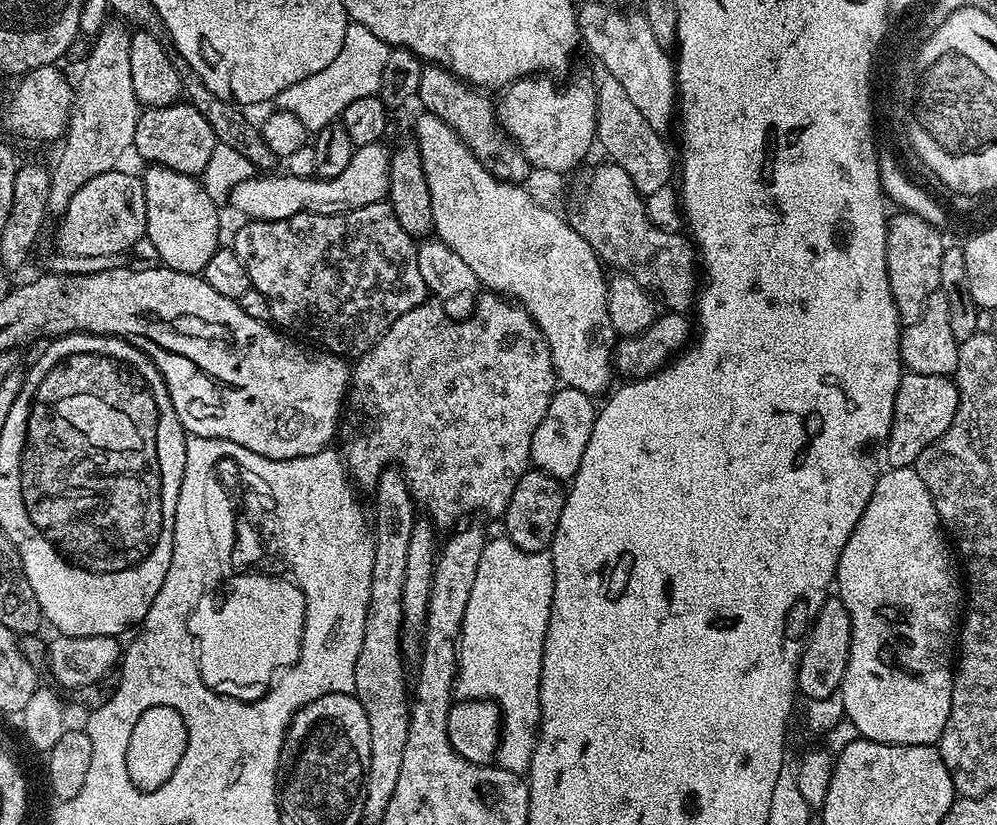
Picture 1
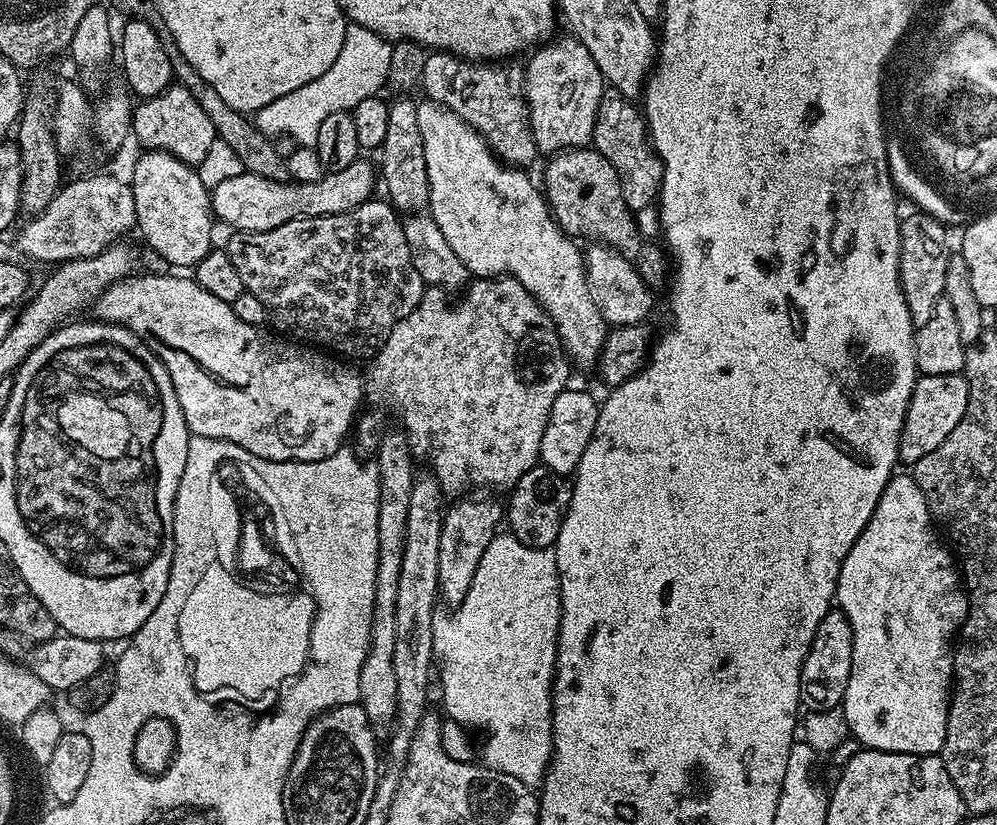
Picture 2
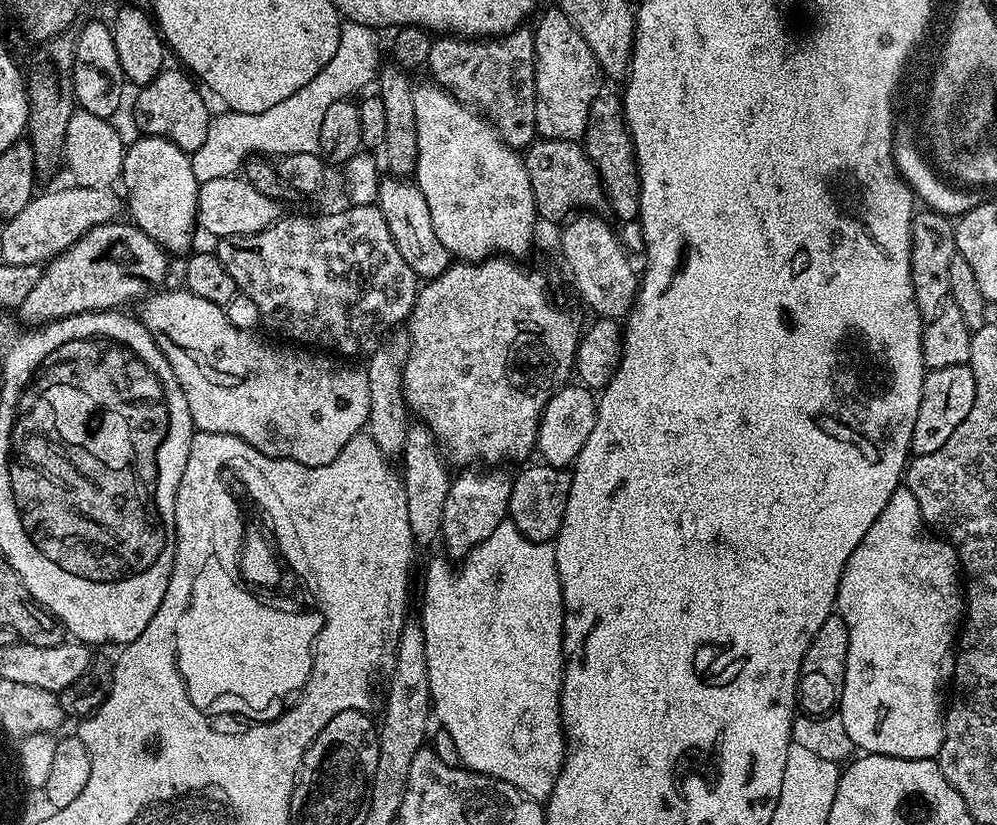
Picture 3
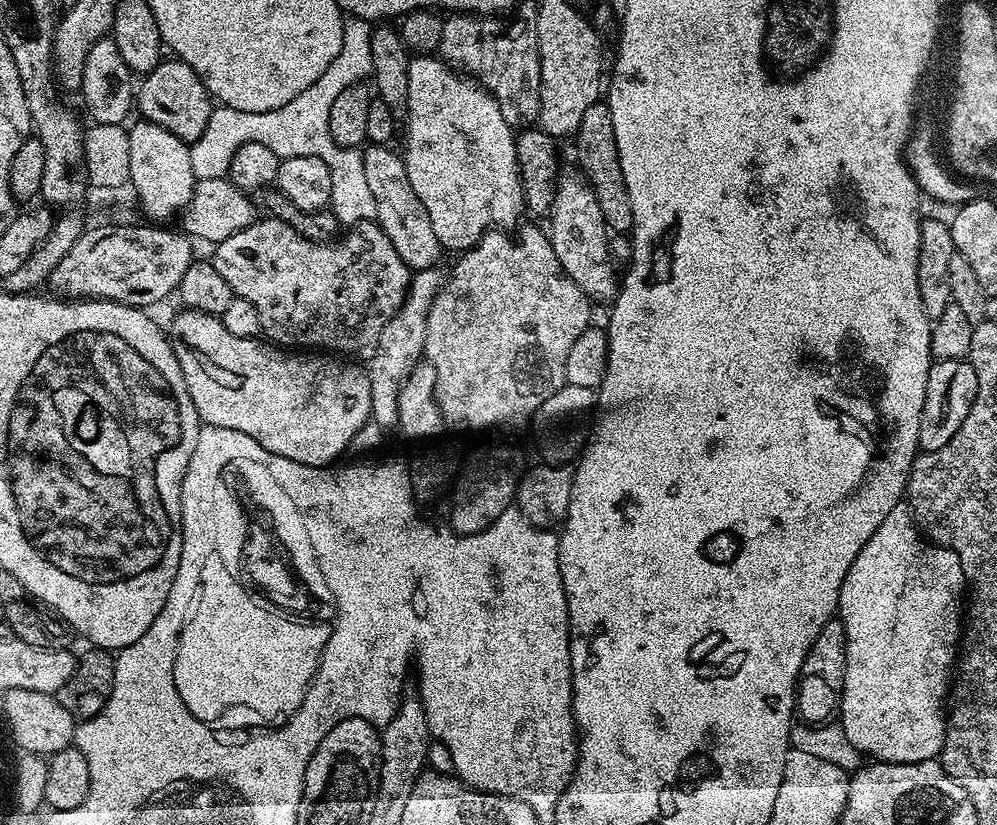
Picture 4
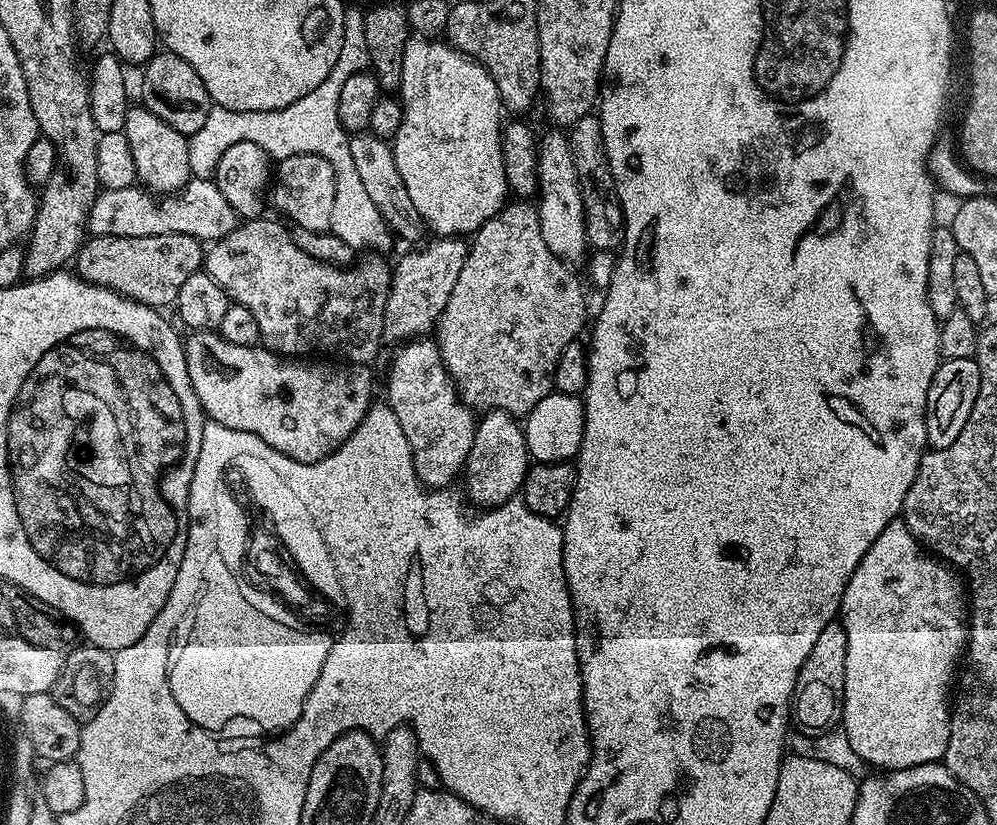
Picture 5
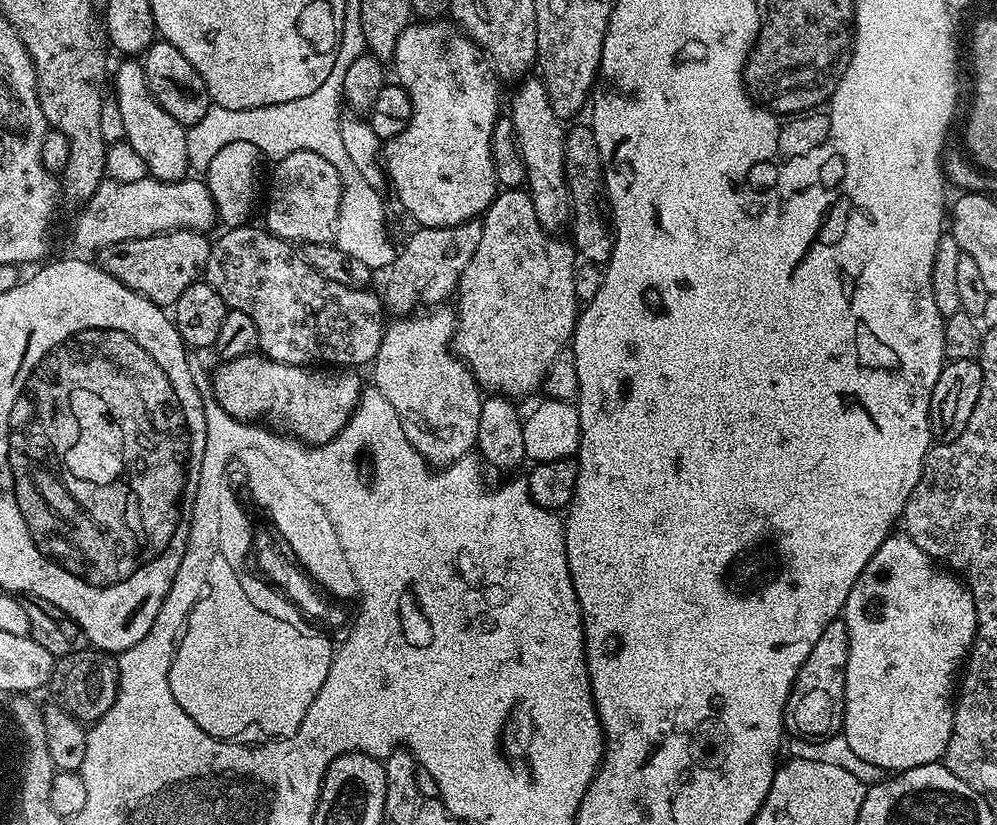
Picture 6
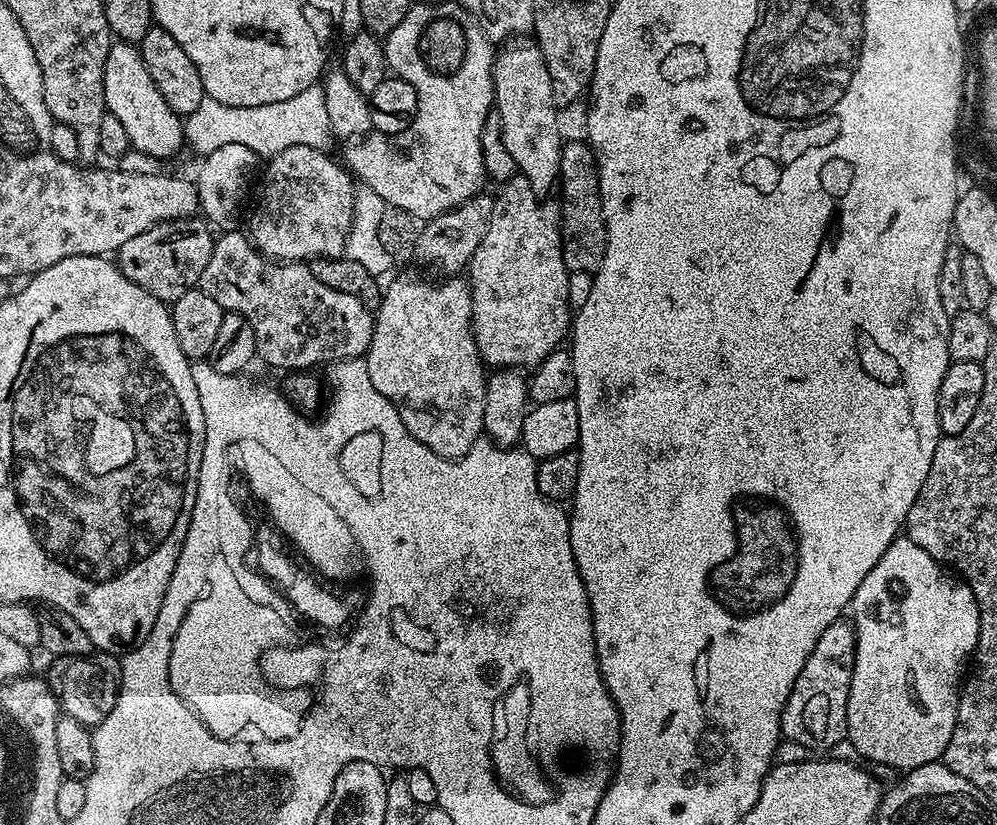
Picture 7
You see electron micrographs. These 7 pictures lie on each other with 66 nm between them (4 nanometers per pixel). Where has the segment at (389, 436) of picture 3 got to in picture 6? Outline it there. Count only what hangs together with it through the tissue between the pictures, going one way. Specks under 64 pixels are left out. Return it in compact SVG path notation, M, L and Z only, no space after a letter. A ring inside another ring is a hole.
M479 219L467 220L458 226L420 226L415 230L417 232L405 242L404 248L402 244L394 262L386 269L388 281L382 291L382 304L396 318L415 313L425 306L440 306L451 301L459 289L466 266L470 266L470 258L474 258L482 242L482 223Z

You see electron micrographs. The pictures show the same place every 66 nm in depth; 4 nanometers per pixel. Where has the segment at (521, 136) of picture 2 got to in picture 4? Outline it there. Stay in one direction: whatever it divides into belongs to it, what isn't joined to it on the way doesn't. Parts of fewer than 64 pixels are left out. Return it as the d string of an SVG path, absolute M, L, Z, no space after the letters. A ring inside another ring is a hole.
M535 3L522 5L520 20L485 18L480 14L452 14L445 19L442 26L439 59L467 74L477 84L483 84L485 90L491 92L492 97L498 102L502 118L506 118L506 122L513 130L523 130L535 125L540 119L540 47L535 21L536 10Z

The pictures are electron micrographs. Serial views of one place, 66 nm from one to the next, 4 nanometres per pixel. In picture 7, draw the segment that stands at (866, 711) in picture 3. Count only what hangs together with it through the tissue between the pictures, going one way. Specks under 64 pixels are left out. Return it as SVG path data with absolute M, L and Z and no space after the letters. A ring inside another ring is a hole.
M901 534L886 546L886 554L878 558L874 570L862 578L850 605L850 616L856 630L856 657L848 699L847 739L850 744L852 740L858 755L888 768L911 770L937 763L950 734L954 734L962 677L980 633L980 611L970 586L926 554L918 542Z

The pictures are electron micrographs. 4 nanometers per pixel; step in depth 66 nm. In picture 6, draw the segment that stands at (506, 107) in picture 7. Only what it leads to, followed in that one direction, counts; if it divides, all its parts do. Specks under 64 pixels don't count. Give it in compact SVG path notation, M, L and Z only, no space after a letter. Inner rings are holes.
M524 78L515 85L516 93L512 96L512 130L516 134L516 145L520 148L522 162L524 163L524 178L526 181L526 191L534 202L534 214L538 214L538 222L550 234L559 233L559 228L569 223L570 220L570 199L567 188L566 170L564 169L564 137L566 133L565 125L560 117L554 114L550 106L548 91L544 85L544 80L537 78Z

